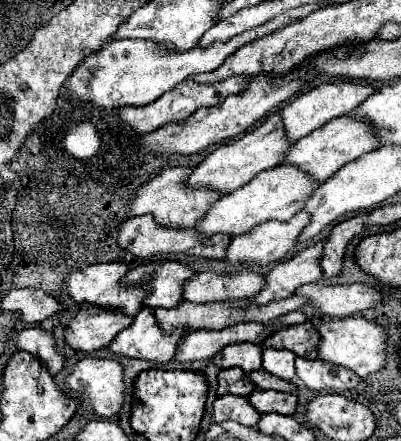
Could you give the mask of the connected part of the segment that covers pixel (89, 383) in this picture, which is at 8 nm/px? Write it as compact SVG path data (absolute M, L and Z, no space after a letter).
M84 358L66 378L66 386L88 396L92 408L102 418L112 418L124 404L124 368L110 358Z

